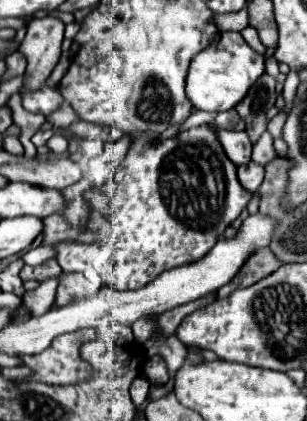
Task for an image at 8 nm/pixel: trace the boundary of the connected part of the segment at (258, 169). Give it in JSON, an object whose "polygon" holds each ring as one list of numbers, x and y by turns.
{"polygon":[[250,161,246,165,238,165,238,179,240,179,244,189,254,193,258,189,258,185,262,183,262,177,264,177,264,167,262,165,258,165,254,161]]}

